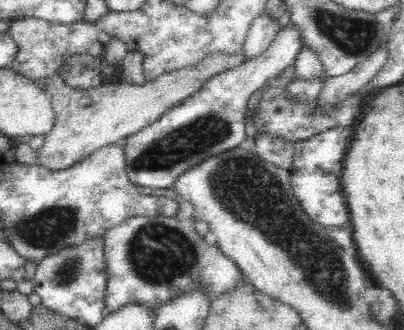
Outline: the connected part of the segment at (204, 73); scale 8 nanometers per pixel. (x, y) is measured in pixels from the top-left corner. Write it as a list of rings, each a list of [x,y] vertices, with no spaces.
[[[244,48],[228,53],[217,50],[204,55],[191,65],[163,72],[146,82],[136,84],[124,80],[86,90],[68,88],[56,73],[45,78],[44,88],[50,90],[57,103],[56,124],[45,134],[44,146],[36,152],[37,164],[50,170],[66,170],[100,147],[121,142],[131,134],[160,120],[174,106],[203,89],[210,78],[244,62]]]

